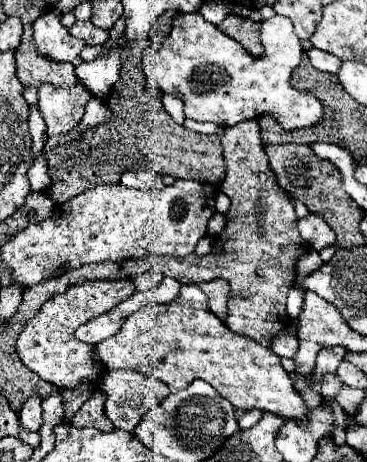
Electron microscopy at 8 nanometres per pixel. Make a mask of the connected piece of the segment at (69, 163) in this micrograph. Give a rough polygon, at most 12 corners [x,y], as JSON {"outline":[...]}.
{"outline":[[123,49],[107,121],[45,159],[53,203],[125,171],[223,181],[223,129],[177,125]]}

